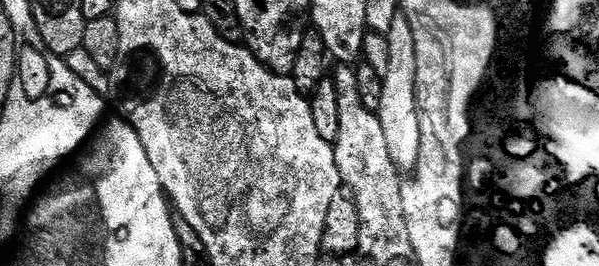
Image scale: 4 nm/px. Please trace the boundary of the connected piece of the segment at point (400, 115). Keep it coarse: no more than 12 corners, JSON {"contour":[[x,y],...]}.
{"contour":[[399,16],[388,34],[391,60],[376,112],[391,160],[416,171],[414,23]]}

